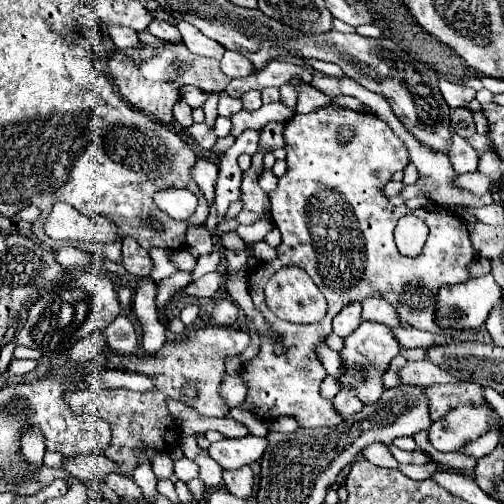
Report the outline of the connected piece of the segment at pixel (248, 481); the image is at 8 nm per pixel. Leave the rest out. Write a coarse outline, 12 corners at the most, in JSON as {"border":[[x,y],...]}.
{"border":[[249,466],[223,470],[227,492],[247,500],[253,488]]}

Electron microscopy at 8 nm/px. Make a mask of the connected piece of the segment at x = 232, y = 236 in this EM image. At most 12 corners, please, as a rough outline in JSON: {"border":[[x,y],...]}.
{"border":[[237,232],[221,236],[225,248],[243,250],[245,242]]}

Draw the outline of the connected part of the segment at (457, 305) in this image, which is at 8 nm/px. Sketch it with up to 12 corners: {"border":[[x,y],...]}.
{"border":[[491,274],[441,288],[449,328],[483,326],[503,290]]}

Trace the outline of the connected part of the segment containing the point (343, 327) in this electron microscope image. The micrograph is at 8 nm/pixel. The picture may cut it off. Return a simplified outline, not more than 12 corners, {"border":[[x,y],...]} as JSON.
{"border":[[349,304],[333,318],[333,332],[341,338],[361,324],[361,304]]}

